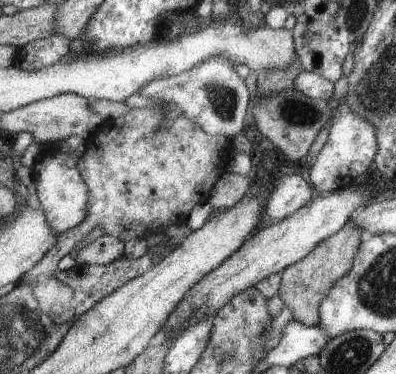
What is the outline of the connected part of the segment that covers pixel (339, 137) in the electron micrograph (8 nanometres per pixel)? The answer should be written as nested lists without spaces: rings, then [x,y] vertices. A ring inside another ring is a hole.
[[[344,111],[329,126],[328,135],[306,177],[317,195],[342,190],[358,175],[368,172],[372,157],[377,153],[376,131],[371,123],[354,112]]]

